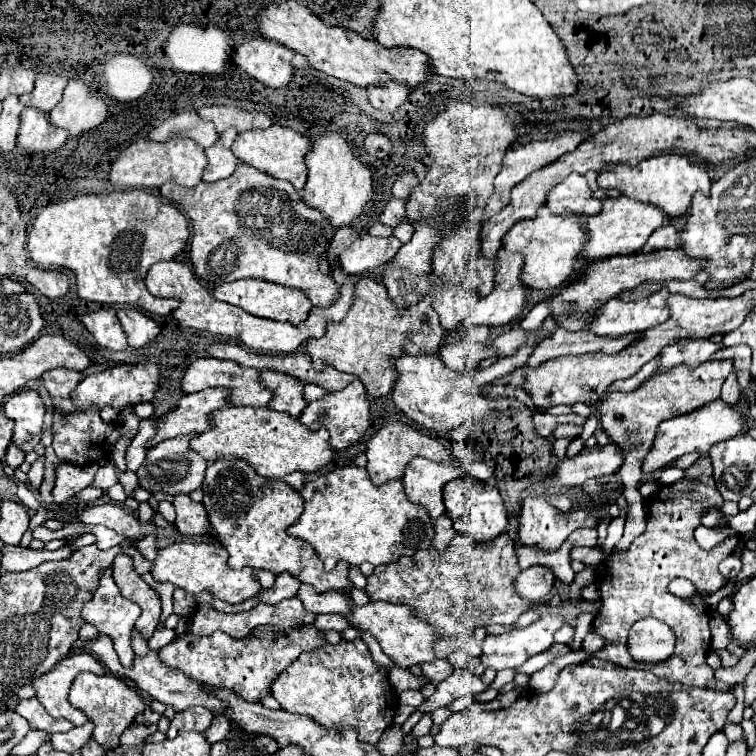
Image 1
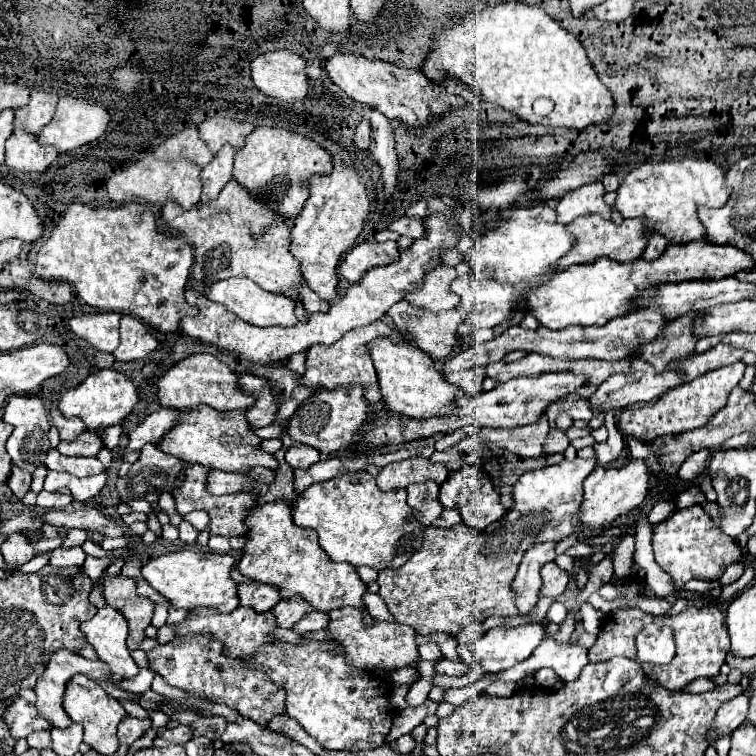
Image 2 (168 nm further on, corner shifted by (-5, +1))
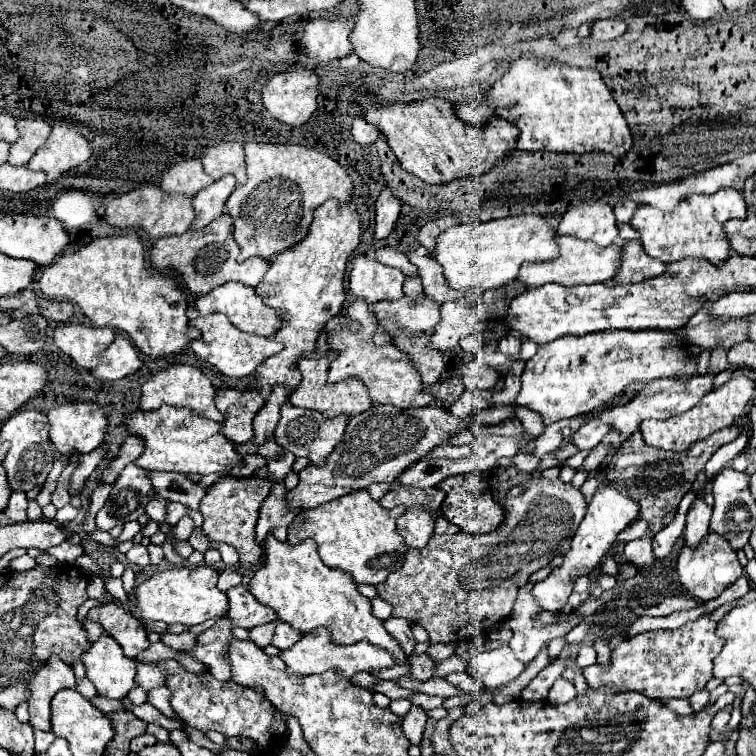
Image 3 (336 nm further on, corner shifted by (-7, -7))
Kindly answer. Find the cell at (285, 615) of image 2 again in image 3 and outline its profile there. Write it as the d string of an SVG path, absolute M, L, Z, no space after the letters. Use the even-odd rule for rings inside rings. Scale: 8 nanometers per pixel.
M268 622L268 624L262 624L262 626L256 626L250 630L250 638L256 646L260 648L266 648L274 636L274 630L276 630L276 622Z

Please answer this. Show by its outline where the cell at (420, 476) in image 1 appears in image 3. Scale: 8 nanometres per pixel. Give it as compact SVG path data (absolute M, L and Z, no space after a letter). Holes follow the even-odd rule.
M416 506L416 508L408 508L406 514L398 520L398 528L402 538L406 540L406 544L410 548L424 548L426 542L430 540L430 536L434 534L434 524L436 524L436 514L432 514L430 510Z

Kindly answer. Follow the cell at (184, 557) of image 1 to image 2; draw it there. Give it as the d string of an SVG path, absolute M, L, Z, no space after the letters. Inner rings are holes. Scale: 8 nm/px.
M180 550L158 556L142 566L142 576L148 584L160 592L170 606L174 608L212 608L216 612L232 612L240 606L236 596L236 582L230 578L232 570L232 556L228 554L214 554L214 552L200 552L200 550Z

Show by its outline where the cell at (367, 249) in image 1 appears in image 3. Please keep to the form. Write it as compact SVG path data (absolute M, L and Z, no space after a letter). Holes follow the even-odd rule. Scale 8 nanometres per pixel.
M356 256L350 272L350 292L368 304L378 300L402 298L404 274L398 268L384 266L370 256Z

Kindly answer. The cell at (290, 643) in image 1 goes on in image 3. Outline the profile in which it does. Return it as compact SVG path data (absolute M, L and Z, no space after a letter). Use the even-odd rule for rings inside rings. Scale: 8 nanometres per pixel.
M176 660L150 662L160 670L166 670L166 686L172 692L170 704L176 714L190 726L208 732L218 730L224 736L250 736L264 752L274 752L276 744L286 732L286 716L274 712L274 704L252 688L242 688L240 684L228 680L216 680L208 670L190 672Z

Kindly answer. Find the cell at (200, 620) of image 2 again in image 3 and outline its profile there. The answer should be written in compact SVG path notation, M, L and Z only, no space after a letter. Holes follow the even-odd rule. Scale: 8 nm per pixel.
M228 616L218 618L212 628L198 634L196 646L190 652L182 652L186 656L194 656L196 660L208 664L210 672L220 680L230 680L230 660L226 658L230 642L234 640L232 634L232 620Z

